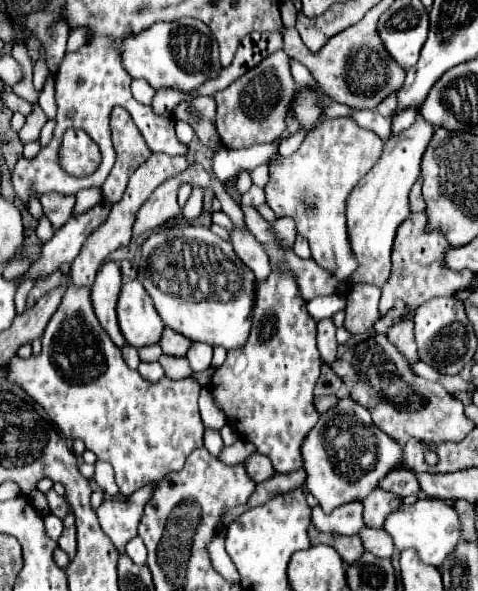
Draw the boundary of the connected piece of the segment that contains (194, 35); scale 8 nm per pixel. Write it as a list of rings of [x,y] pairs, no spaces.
[[[182,18],[176,22],[156,22],[154,26],[138,32],[138,34],[128,34],[118,46],[122,66],[132,78],[144,78],[152,88],[174,88],[180,92],[192,92],[198,88],[202,82],[216,78],[220,74],[220,60],[218,60],[218,46],[216,40],[200,20],[196,18]]]

